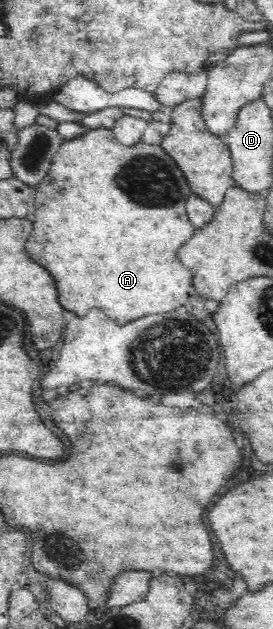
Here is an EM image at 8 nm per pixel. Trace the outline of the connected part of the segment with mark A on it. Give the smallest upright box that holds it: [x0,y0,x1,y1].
[25,129,196,325]

